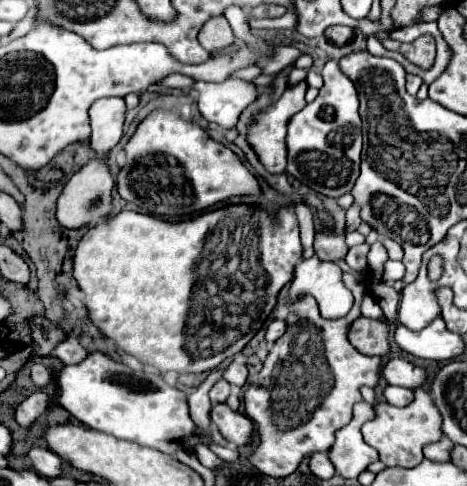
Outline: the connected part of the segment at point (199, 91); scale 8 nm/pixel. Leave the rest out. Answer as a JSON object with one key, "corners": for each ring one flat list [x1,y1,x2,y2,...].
{"corners":[[225,80,221,84,195,82,191,90,197,94,201,116,221,128,233,128,243,108,257,98,257,88,247,80]]}

